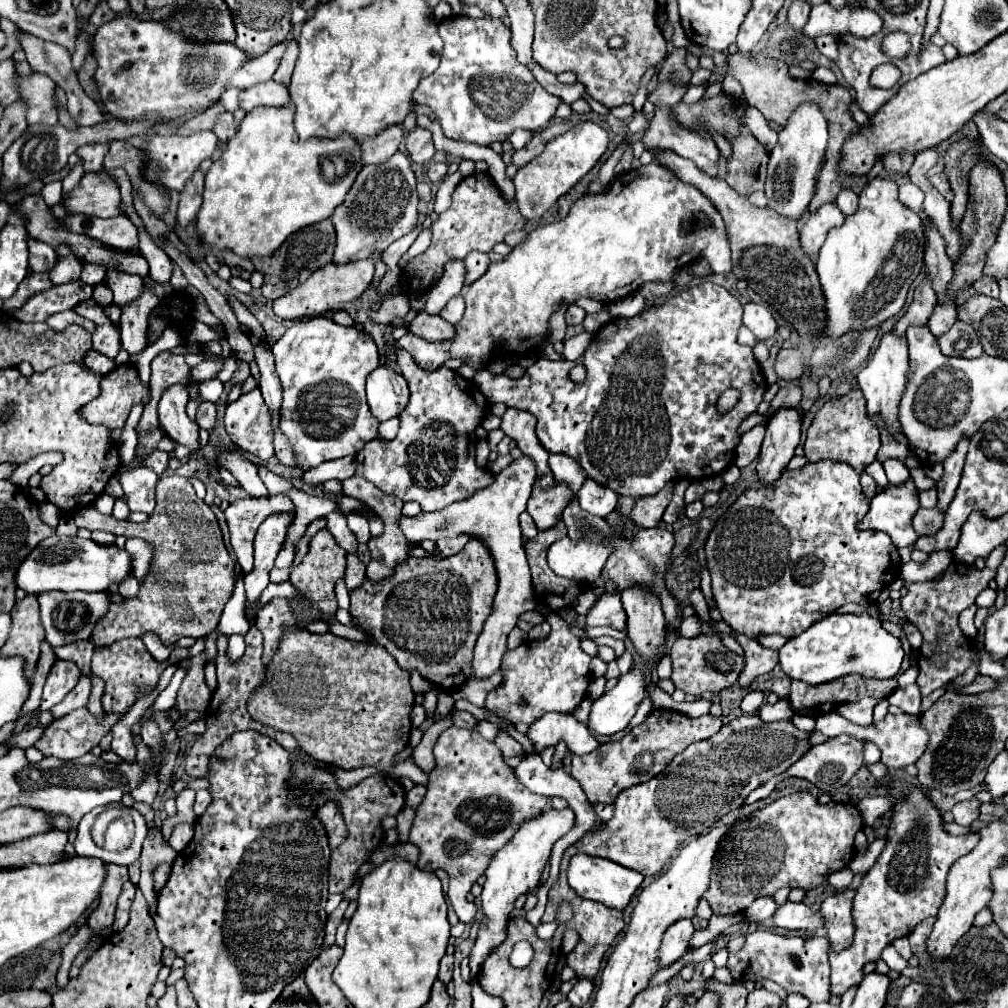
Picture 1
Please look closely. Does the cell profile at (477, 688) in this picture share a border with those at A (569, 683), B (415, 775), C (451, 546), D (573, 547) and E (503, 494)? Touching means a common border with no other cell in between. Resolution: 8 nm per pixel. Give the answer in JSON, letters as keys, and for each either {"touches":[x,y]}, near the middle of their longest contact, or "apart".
{"A":{"touches":[493,687]},"B":"apart","C":"apart","D":"apart","E":{"touches":[486,677]}}

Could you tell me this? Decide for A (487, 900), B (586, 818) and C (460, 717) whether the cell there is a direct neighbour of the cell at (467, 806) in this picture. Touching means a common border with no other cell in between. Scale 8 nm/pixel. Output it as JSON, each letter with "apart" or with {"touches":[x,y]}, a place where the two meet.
{"A":{"touches":[512,836]},"B":{"touches":[527,787]},"C":{"touches":[462,727]}}

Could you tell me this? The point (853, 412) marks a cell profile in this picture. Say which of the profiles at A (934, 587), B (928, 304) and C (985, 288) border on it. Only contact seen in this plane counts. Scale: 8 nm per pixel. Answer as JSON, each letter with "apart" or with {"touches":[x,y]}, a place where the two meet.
{"A":"apart","B":"apart","C":"apart"}

